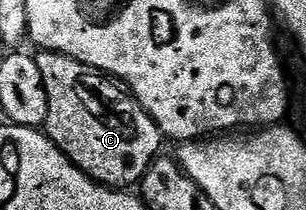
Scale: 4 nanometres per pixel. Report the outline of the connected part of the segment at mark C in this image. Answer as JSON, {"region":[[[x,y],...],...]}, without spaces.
{"region":[[[49,51],[39,52],[37,58],[40,75],[44,79],[44,91],[48,95],[48,119],[44,132],[50,142],[81,173],[88,174],[99,185],[123,191],[137,186],[152,162],[163,152],[164,138],[157,123],[151,119],[150,112],[139,101],[134,100],[121,84],[115,83],[107,74],[90,65],[80,63],[63,53]]]}

